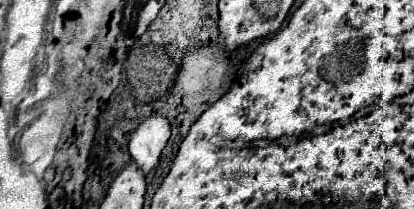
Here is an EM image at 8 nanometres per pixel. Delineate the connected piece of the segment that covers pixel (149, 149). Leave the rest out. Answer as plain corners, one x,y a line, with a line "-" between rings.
151,114
149,118
141,120
139,126
131,132
129,154
145,174
157,166
161,150
165,148
169,136
169,122
163,114

